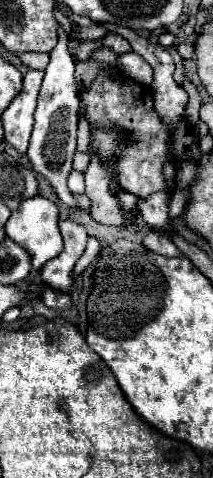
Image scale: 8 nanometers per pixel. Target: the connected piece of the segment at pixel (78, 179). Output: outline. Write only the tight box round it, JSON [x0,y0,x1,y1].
[68,171,84,195]

